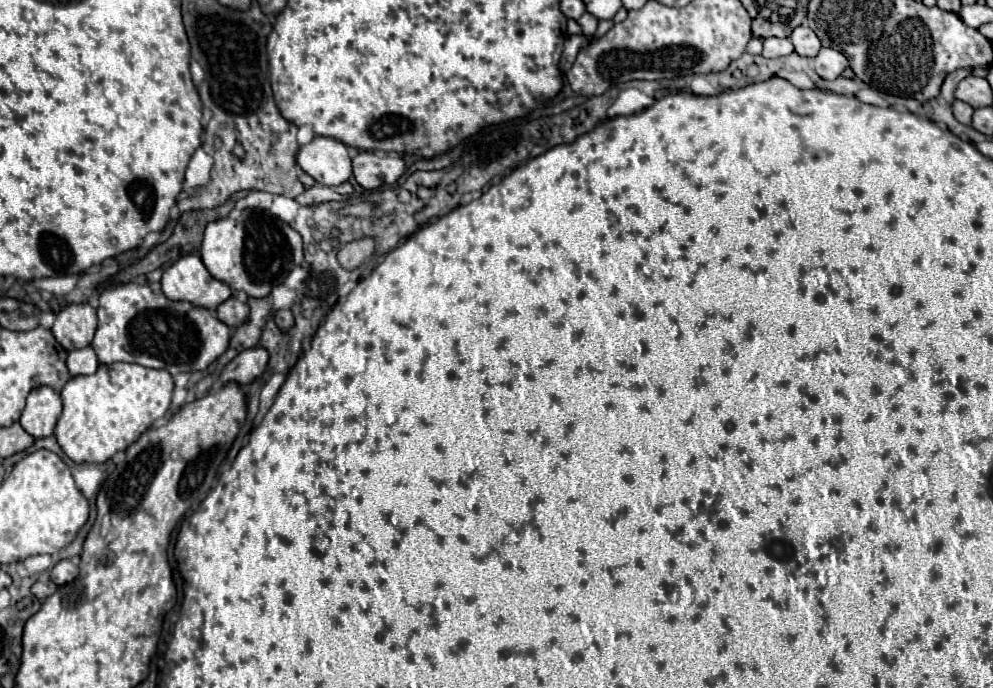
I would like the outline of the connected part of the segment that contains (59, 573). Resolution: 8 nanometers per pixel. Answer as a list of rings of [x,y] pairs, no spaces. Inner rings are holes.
[[[59,561],[53,569],[51,569],[51,581],[57,583],[57,585],[65,585],[69,581],[73,581],[79,573],[79,567],[73,565],[71,561]]]

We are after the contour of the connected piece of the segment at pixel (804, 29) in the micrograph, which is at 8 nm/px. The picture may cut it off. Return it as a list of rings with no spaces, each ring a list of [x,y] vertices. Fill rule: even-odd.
[[[807,23],[799,25],[793,33],[791,33],[791,43],[795,47],[795,51],[803,57],[815,57],[821,49],[821,41],[819,37],[809,29]]]

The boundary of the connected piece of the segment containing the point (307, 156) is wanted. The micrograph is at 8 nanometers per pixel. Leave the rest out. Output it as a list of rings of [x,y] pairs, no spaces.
[[[315,137],[311,143],[299,147],[295,159],[307,175],[327,187],[341,185],[351,177],[351,157],[347,147],[331,137]]]

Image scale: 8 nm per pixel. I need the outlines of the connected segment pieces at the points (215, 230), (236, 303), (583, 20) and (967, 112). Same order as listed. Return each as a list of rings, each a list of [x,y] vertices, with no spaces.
[[[247,209],[237,215],[213,221],[205,229],[201,243],[201,259],[207,271],[225,281],[233,291],[243,291],[249,297],[267,297],[273,287],[281,285],[287,275],[303,261],[303,243],[297,231],[269,211]]]
[[[229,297],[225,303],[217,307],[215,313],[219,321],[225,321],[225,325],[235,329],[235,327],[245,325],[245,317],[249,317],[249,307],[241,303],[237,297]]]
[[[583,13],[583,15],[579,17],[579,25],[583,27],[583,33],[585,33],[585,35],[593,35],[595,29],[597,29],[597,23],[599,23],[599,19],[593,17],[591,13]]]
[[[955,101],[953,103],[953,115],[959,123],[963,125],[971,125],[971,117],[973,117],[973,107],[963,103],[963,101]]]

